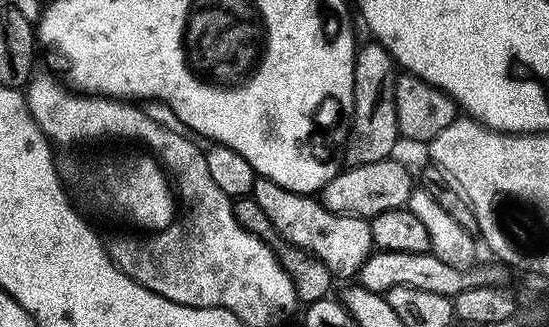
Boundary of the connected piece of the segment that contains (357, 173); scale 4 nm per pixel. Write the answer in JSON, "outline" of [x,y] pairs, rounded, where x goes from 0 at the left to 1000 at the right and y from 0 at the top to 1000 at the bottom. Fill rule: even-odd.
{"outline":[[[723,483],[668,495],[661,508],[628,508],[608,523],[607,538],[585,572],[581,609],[596,642],[610,654],[632,654],[678,676],[679,664],[705,642],[736,636],[745,621],[756,554],[752,538],[723,492]]]}

